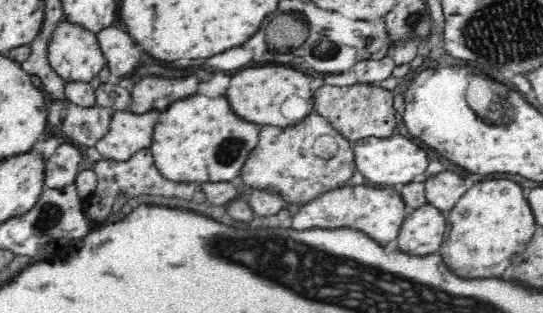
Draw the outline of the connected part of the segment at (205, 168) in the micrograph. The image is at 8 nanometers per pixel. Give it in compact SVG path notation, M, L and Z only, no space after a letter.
M192 95L172 102L161 112L153 131L151 150L155 167L168 180L189 184L204 182L230 182L238 181L242 166L250 151L258 143L258 127L254 123L246 123L238 119L238 115L230 109L230 103L224 95L220 97L206 97L206 95Z

